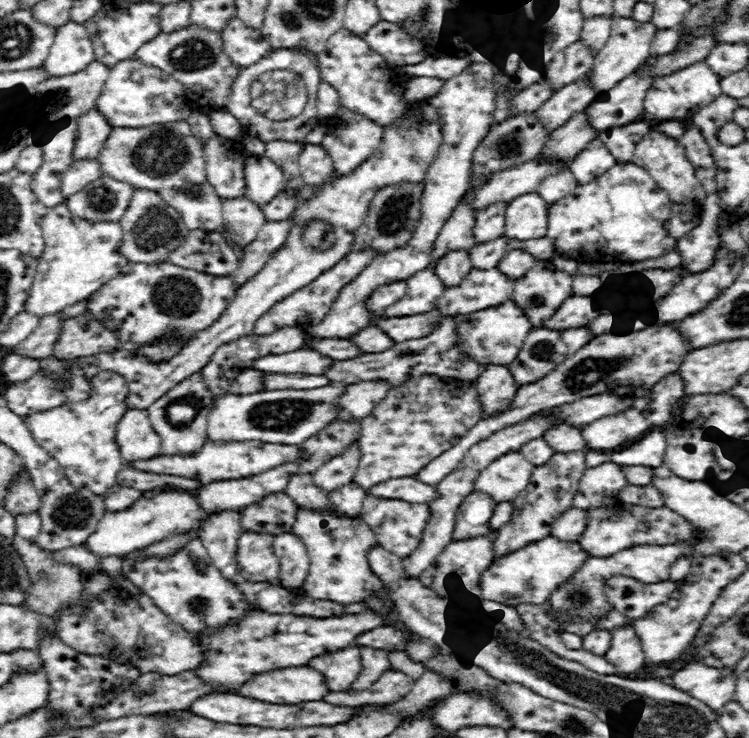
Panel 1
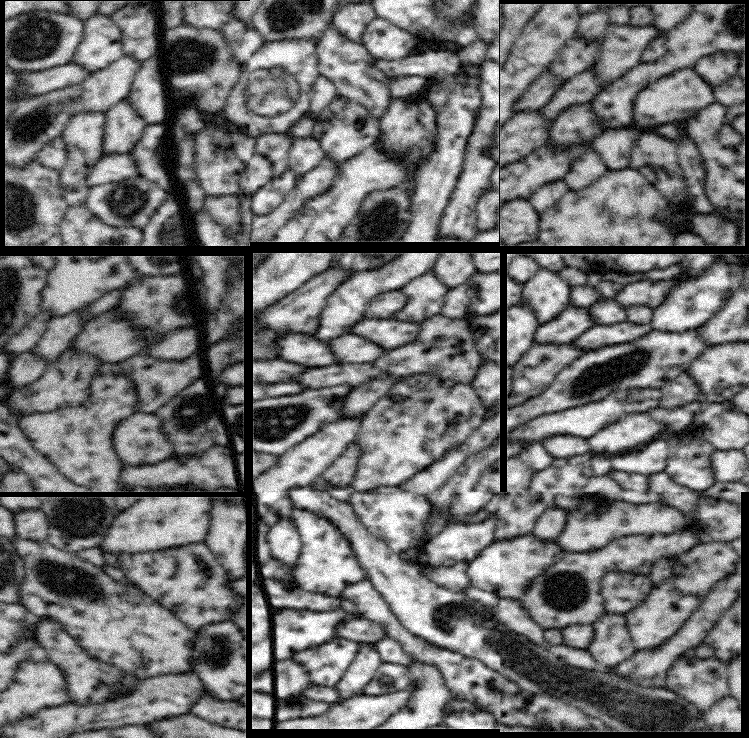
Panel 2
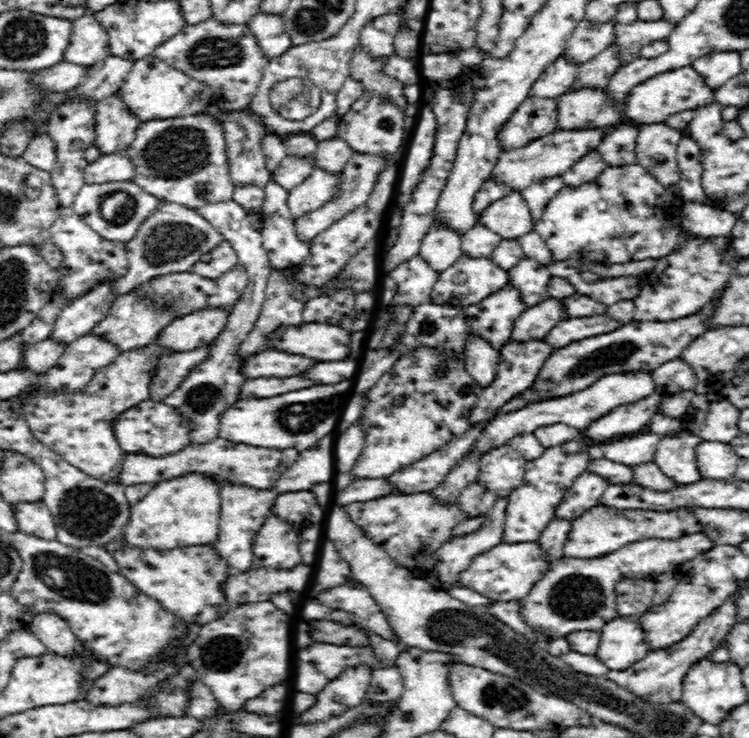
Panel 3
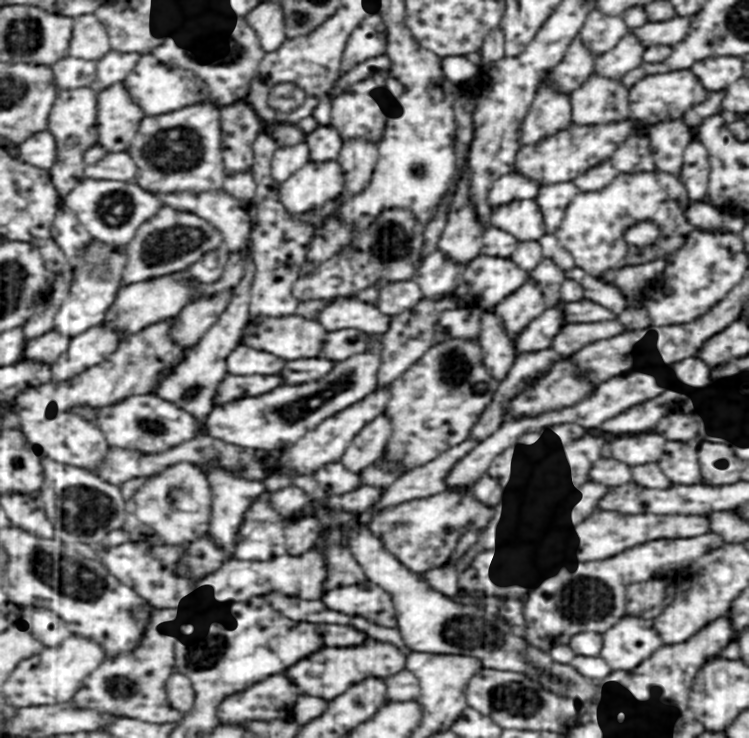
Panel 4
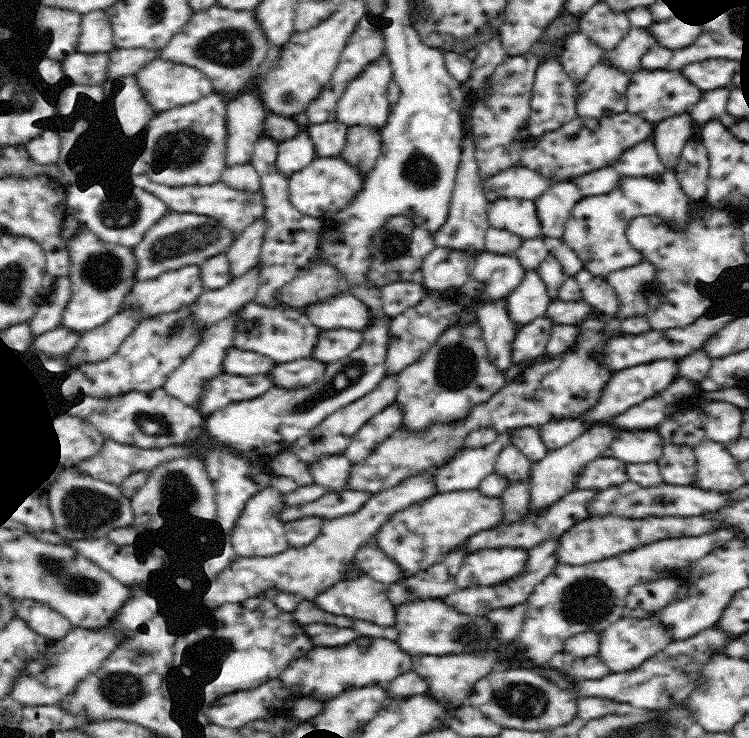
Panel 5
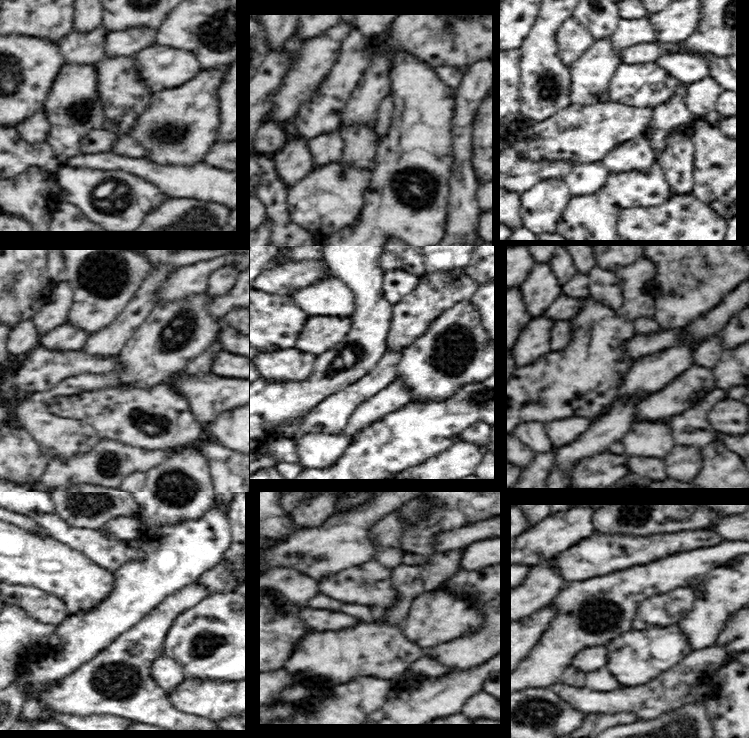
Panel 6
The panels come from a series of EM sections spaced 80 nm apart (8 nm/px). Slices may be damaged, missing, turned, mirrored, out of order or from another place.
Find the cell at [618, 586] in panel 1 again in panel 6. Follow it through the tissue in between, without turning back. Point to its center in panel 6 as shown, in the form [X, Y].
[668, 608]

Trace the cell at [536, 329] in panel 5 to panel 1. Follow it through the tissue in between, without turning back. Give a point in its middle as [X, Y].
[577, 312]

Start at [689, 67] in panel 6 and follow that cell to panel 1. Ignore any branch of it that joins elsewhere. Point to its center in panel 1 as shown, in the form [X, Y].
[724, 59]

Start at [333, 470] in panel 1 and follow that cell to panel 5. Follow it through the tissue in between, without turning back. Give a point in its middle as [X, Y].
[380, 426]

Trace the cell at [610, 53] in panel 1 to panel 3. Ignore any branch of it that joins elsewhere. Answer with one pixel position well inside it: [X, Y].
[631, 37]

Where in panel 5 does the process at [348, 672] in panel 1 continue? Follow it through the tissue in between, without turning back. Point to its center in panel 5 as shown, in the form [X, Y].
[324, 673]

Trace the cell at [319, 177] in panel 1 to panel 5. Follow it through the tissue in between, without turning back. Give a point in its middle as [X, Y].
[330, 139]

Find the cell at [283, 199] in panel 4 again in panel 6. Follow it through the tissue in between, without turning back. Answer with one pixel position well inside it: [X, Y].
[331, 199]

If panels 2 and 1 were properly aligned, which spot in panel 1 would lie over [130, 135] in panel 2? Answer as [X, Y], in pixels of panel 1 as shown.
[107, 136]

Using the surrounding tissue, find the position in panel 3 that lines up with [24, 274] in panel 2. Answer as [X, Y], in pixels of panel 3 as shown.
[26, 267]

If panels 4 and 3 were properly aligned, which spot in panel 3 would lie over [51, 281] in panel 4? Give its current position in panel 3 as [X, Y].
[57, 282]

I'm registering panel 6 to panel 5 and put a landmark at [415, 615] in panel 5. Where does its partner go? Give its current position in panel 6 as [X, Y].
[425, 600]

